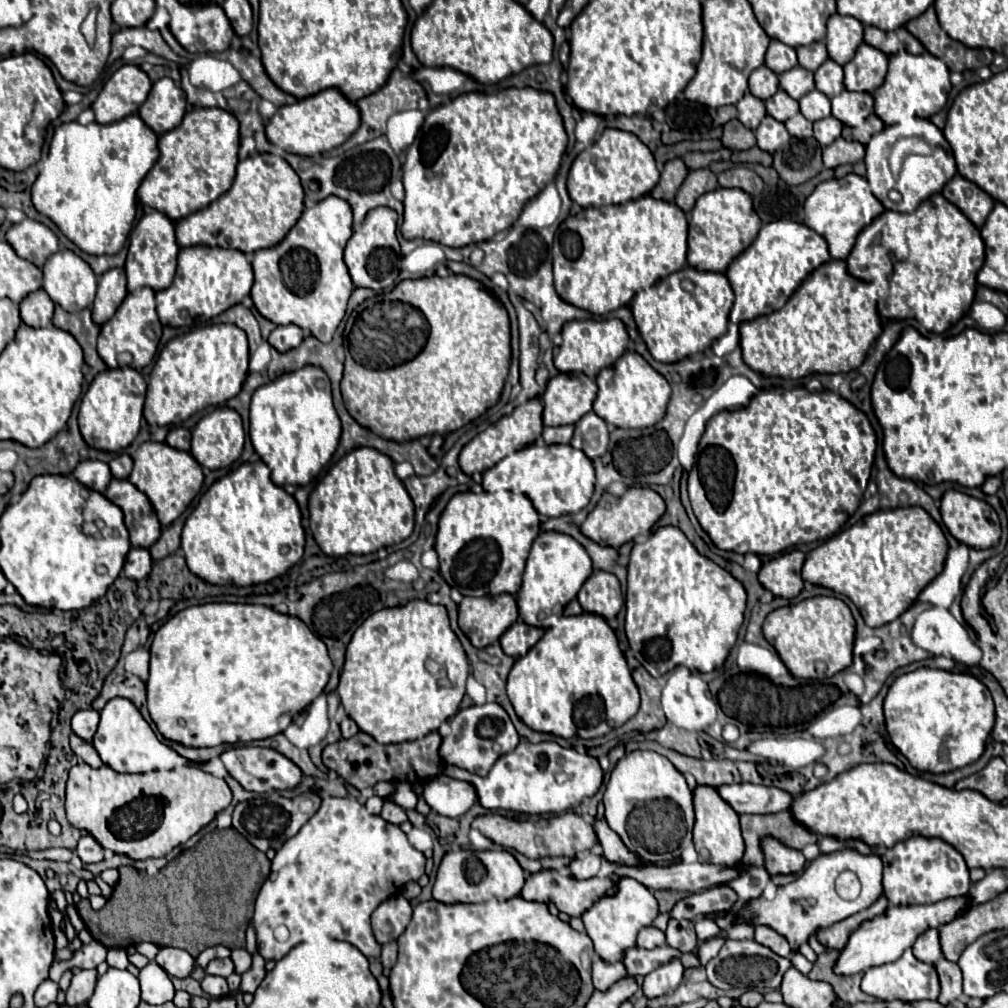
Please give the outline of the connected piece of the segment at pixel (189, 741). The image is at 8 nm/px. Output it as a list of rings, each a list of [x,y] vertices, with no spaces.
[[[210,602],[210,604],[198,604],[184,608],[176,616],[172,616],[166,624],[158,628],[154,634],[152,646],[150,646],[150,678],[146,682],[148,686],[148,712],[158,728],[158,732],[166,740],[180,742],[184,746],[218,746],[218,744],[236,744],[240,742],[254,742],[262,738],[270,738],[274,734],[280,734],[286,730],[286,726],[292,722],[292,716],[306,708],[314,698],[318,698],[330,678],[332,662],[328,658],[326,644],[310,632],[310,628],[296,616],[274,612],[268,606],[262,604],[230,604],[230,602]]]

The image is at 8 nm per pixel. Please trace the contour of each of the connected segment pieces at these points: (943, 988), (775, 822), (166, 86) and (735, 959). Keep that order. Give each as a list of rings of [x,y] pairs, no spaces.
[[[942,958],[936,962],[936,972],[940,976],[940,1004],[950,1004],[958,998],[962,998],[962,970],[958,968],[956,962],[950,962]]]
[[[790,810],[778,812],[778,814],[744,814],[740,816],[740,824],[742,824],[742,836],[746,842],[746,852],[742,858],[742,864],[746,866],[760,866],[762,858],[764,858],[764,850],[760,846],[760,842],[764,842],[766,838],[774,838],[780,844],[794,848],[794,850],[802,850],[808,844],[816,842],[816,834],[812,830],[808,830],[804,824],[800,824]]]
[[[160,78],[152,88],[154,90],[150,90],[138,114],[156,134],[164,134],[182,122],[186,112],[186,94],[172,78]]]
[[[726,940],[720,954],[706,964],[708,980],[716,988],[772,988],[778,990],[782,986],[782,976],[792,966],[788,958],[774,954],[770,948],[758,944],[756,940]]]

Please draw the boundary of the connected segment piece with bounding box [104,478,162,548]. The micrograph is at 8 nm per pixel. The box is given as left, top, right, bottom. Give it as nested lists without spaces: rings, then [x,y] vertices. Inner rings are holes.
[[[112,478],[104,496],[124,512],[124,522],[130,532],[132,546],[150,548],[160,536],[160,520],[144,492],[140,492],[130,480]]]

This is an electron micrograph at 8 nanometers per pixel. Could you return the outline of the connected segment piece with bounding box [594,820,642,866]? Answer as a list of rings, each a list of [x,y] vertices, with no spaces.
[[[596,820],[594,830],[604,848],[604,858],[608,862],[614,862],[618,866],[642,866],[640,856],[636,852],[630,852],[624,846],[624,842],[618,838],[618,834],[614,830],[610,830],[610,826],[604,820]]]

